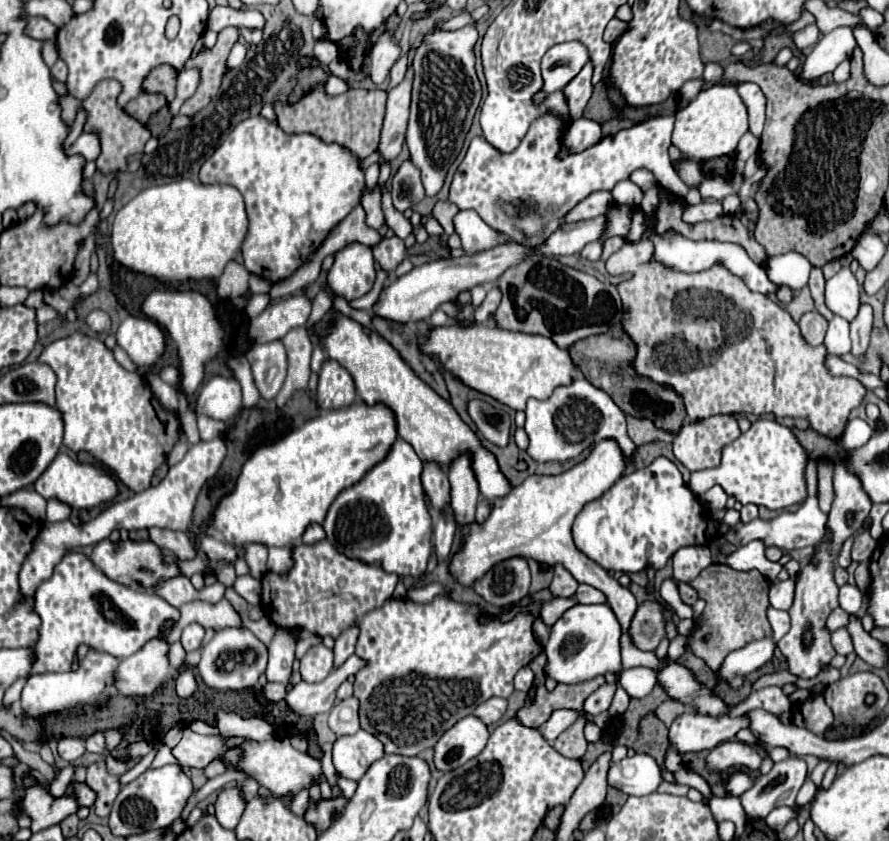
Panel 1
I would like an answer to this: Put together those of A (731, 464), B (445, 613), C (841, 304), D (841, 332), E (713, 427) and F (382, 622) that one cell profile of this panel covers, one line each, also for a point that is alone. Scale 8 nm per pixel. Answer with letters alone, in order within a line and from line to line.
A
B F
C
D
E

